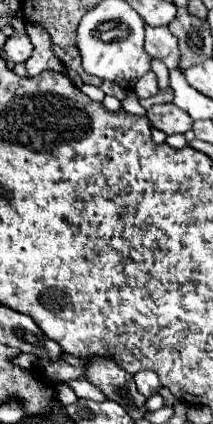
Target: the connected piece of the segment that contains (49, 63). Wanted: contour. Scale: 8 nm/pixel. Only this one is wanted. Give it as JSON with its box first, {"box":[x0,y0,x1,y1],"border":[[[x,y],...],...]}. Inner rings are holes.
{"box":[25,23,69,75],"border":[[[25,23],[25,31],[31,33],[33,45],[35,45],[35,51],[33,51],[31,59],[25,63],[27,73],[29,75],[39,75],[45,69],[49,69],[49,71],[57,71],[57,73],[69,75],[69,71],[65,69],[61,59],[57,59],[57,55],[53,53],[53,45],[51,45],[49,33],[43,27],[39,27],[37,23]],[[35,37],[41,37],[41,39],[35,39]]]}

